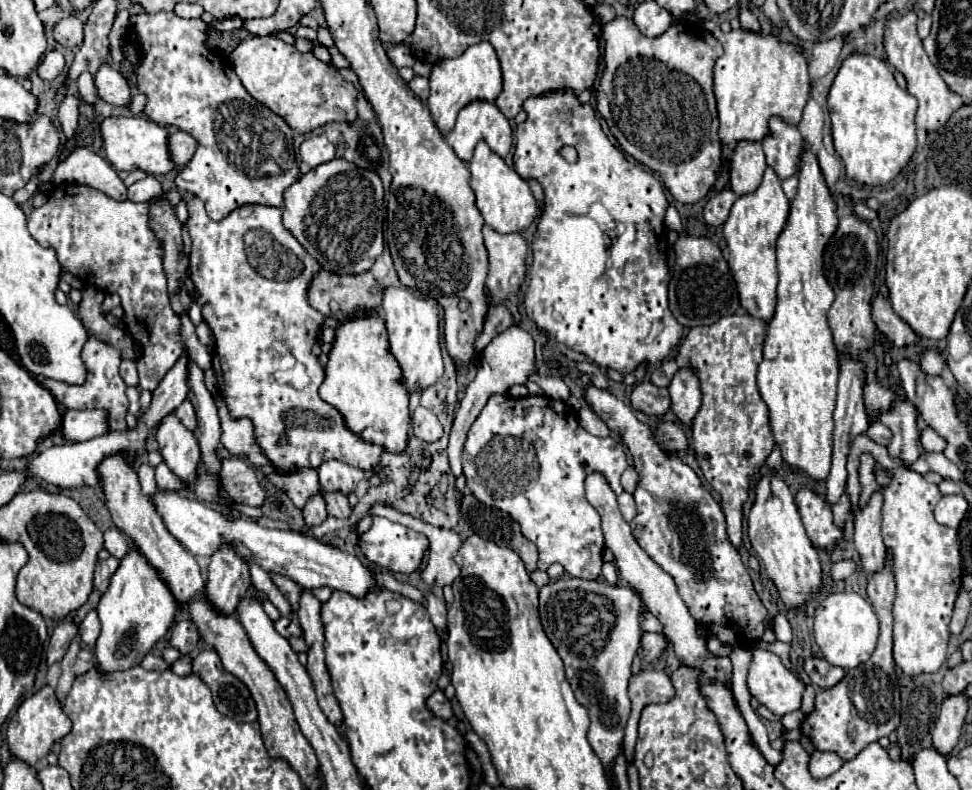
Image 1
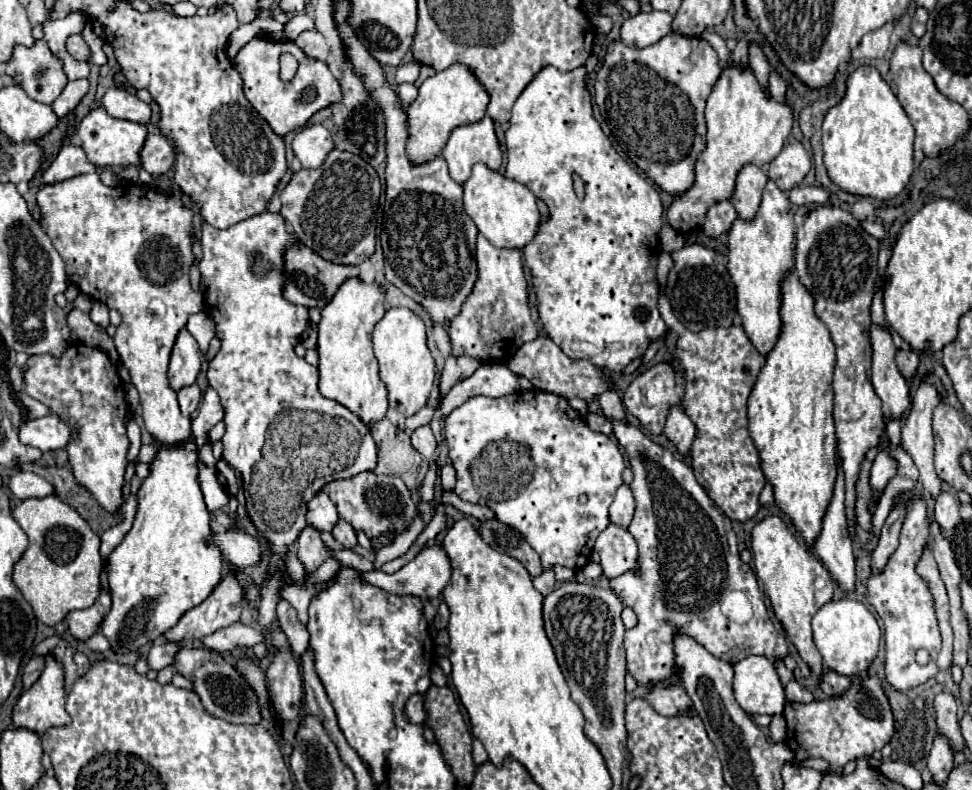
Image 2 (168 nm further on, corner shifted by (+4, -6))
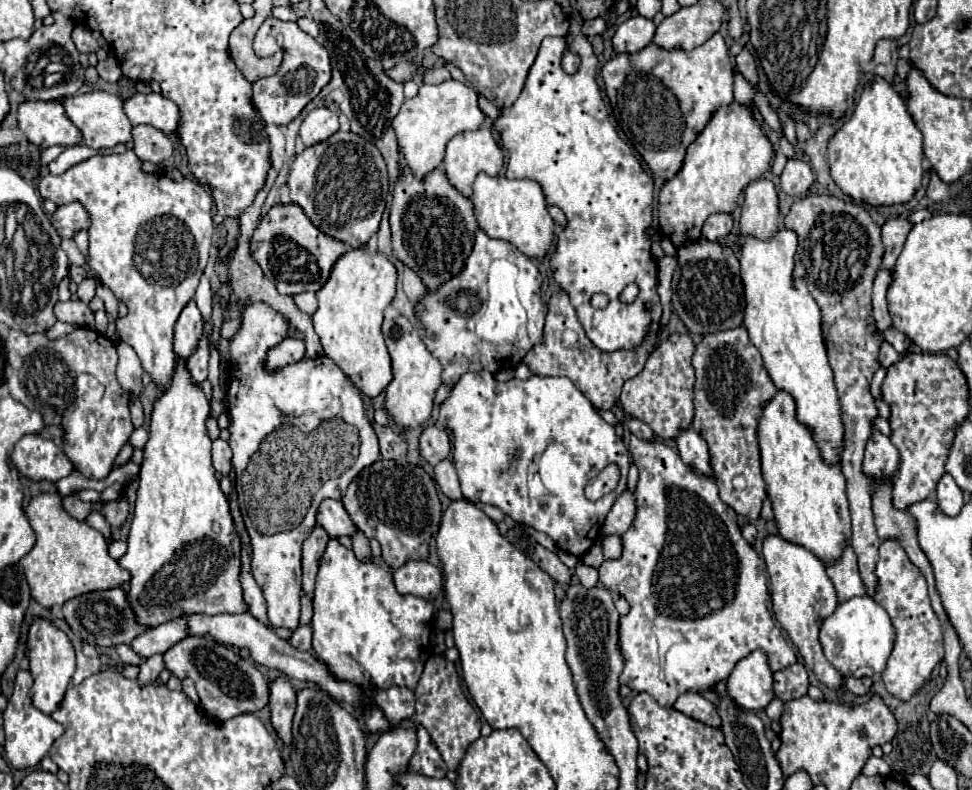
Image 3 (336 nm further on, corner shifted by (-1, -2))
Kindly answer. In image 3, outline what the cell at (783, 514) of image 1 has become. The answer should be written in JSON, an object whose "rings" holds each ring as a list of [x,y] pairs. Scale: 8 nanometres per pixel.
{"rings":[[[771,534],[763,540],[763,558],[767,564],[767,574],[775,618],[787,630],[793,644],[799,648],[799,654],[805,660],[805,666],[815,672],[819,682],[829,688],[839,688],[843,676],[833,664],[825,658],[819,644],[819,624],[835,612],[837,608],[837,592],[833,588],[831,578],[825,572],[825,564],[807,548],[787,542],[779,534]]]}

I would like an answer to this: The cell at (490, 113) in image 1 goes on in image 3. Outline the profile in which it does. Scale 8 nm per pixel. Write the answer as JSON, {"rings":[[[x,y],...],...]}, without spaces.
{"rings":[[[481,126],[479,130],[457,134],[457,136],[447,144],[447,152],[445,152],[443,166],[445,166],[445,172],[447,172],[449,182],[451,182],[463,196],[471,196],[471,192],[473,192],[473,182],[475,182],[475,176],[477,176],[479,172],[487,172],[489,176],[499,174],[499,170],[503,168],[503,152],[501,152],[499,144],[495,142],[491,130],[485,128],[485,126]]]}

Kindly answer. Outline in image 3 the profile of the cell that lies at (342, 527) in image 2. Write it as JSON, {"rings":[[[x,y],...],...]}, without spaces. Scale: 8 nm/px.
{"rings":[[[355,532],[351,536],[351,542],[353,542],[353,552],[359,560],[371,560],[371,548],[369,548],[369,540],[365,538],[363,532]]]}

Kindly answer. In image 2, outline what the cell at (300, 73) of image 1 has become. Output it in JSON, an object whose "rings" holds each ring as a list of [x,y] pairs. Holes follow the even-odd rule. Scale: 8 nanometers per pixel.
{"rings":[[[256,36],[242,46],[238,56],[234,58],[234,68],[244,80],[244,94],[248,102],[278,136],[286,136],[288,132],[304,126],[314,112],[326,108],[342,96],[340,84],[332,76],[326,62],[308,58],[292,40],[272,40],[270,36]],[[282,52],[294,54],[300,62],[300,68],[290,82],[282,82],[279,78],[279,56]]]}

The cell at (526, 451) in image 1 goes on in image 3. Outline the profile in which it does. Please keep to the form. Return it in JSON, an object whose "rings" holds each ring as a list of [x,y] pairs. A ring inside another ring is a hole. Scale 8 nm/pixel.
{"rings":[[[467,372],[441,404],[439,422],[445,422],[453,432],[453,464],[465,498],[499,506],[517,524],[547,534],[559,544],[559,550],[577,558],[595,544],[607,512],[615,498],[627,488],[627,446],[569,378],[531,376],[529,380],[513,378],[509,382],[497,382],[491,372]],[[555,440],[561,446],[571,448],[571,468],[579,468],[579,480],[571,490],[565,488],[557,496],[547,494],[529,498],[529,464]],[[609,464],[617,464],[619,468],[621,478],[617,488],[597,502],[589,502],[583,494],[585,484]]]}

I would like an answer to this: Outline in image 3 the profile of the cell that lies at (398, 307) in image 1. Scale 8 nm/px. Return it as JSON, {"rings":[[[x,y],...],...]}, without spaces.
{"rings":[[[397,316],[395,320],[385,320],[383,336],[393,362],[393,382],[385,390],[385,408],[393,418],[393,422],[397,422],[401,428],[417,428],[423,422],[427,422],[427,418],[431,416],[433,398],[437,388],[441,386],[441,364],[427,350],[415,326],[405,316]]]}

